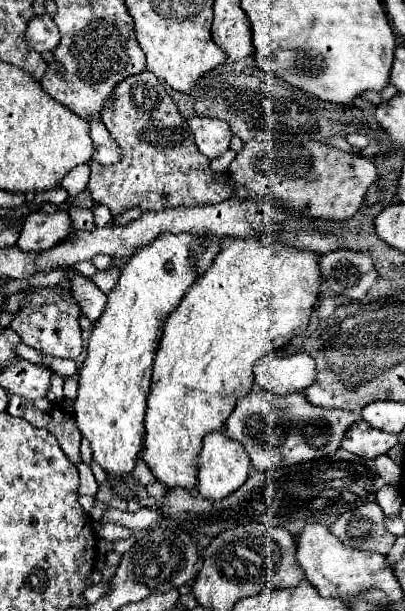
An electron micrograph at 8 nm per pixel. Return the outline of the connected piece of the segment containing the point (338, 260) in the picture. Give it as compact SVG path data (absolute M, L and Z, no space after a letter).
M347 248L325 254L321 258L321 274L327 288L351 300L361 300L377 278L373 256Z

